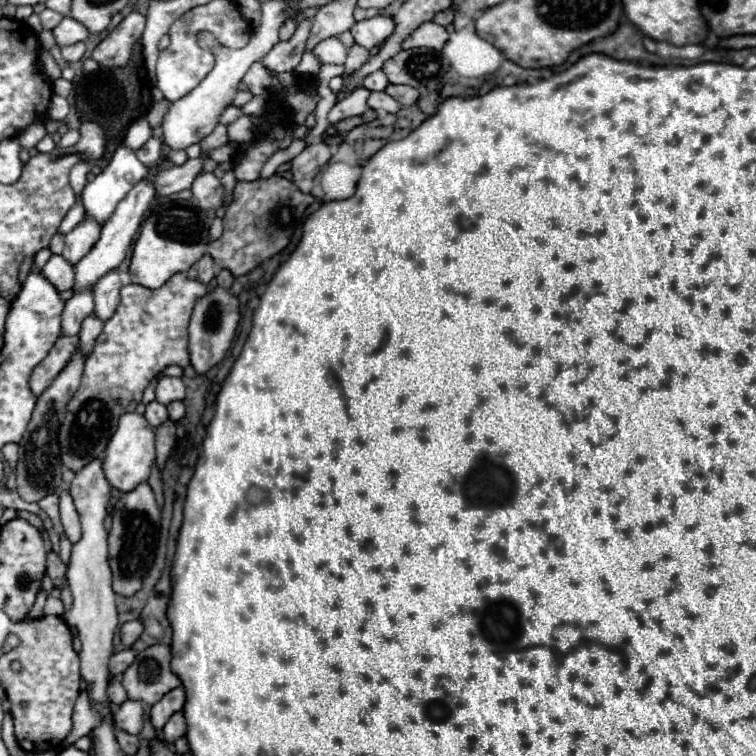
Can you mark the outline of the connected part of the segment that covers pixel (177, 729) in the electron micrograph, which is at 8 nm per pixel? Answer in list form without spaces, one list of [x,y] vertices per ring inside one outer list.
[[[176,712],[176,714],[166,722],[162,734],[164,734],[164,742],[168,742],[168,744],[172,744],[172,742],[176,742],[178,738],[182,738],[182,736],[186,734],[184,714],[182,714],[182,712]]]

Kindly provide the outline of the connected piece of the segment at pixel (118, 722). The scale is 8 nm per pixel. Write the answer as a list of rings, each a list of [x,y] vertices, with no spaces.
[[[126,700],[112,714],[112,720],[114,720],[114,726],[118,730],[124,730],[128,734],[140,734],[140,730],[142,730],[142,714],[144,714],[142,702]]]

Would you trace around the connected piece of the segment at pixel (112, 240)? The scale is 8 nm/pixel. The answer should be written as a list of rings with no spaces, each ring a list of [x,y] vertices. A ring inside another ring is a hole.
[[[160,158],[160,160],[156,160],[156,164],[150,166],[146,178],[142,178],[142,180],[126,194],[126,198],[118,204],[118,208],[114,210],[114,214],[110,216],[110,220],[106,220],[106,224],[104,224],[104,228],[102,228],[100,240],[98,240],[98,242],[94,244],[94,248],[76,264],[74,290],[84,290],[84,288],[94,286],[104,274],[108,274],[110,270],[114,270],[114,268],[120,266],[120,262],[124,260],[124,256],[126,256],[126,252],[128,252],[128,248],[130,248],[130,244],[132,244],[132,240],[134,240],[134,234],[138,232],[138,228],[140,228],[140,224],[142,224],[142,218],[144,218],[144,214],[146,214],[150,202],[156,198],[156,180],[158,180],[158,174],[160,174],[162,170],[166,170],[166,168],[164,168],[164,160],[166,160],[166,158]]]

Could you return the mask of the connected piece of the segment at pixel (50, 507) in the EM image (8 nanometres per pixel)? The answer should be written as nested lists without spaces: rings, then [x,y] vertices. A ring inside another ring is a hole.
[[[48,494],[48,496],[44,496],[44,498],[38,502],[38,506],[52,518],[56,530],[62,530],[60,520],[58,520],[58,496],[56,496],[56,494]]]

